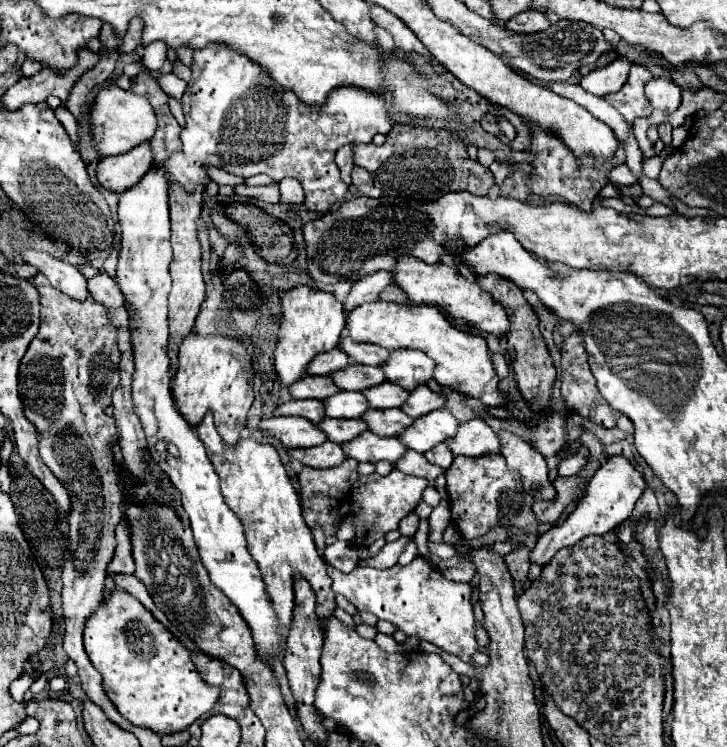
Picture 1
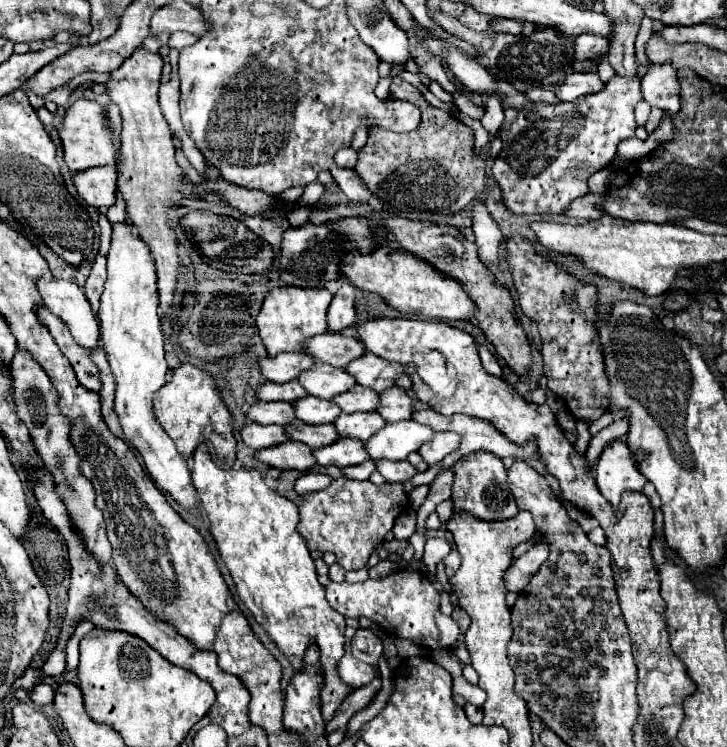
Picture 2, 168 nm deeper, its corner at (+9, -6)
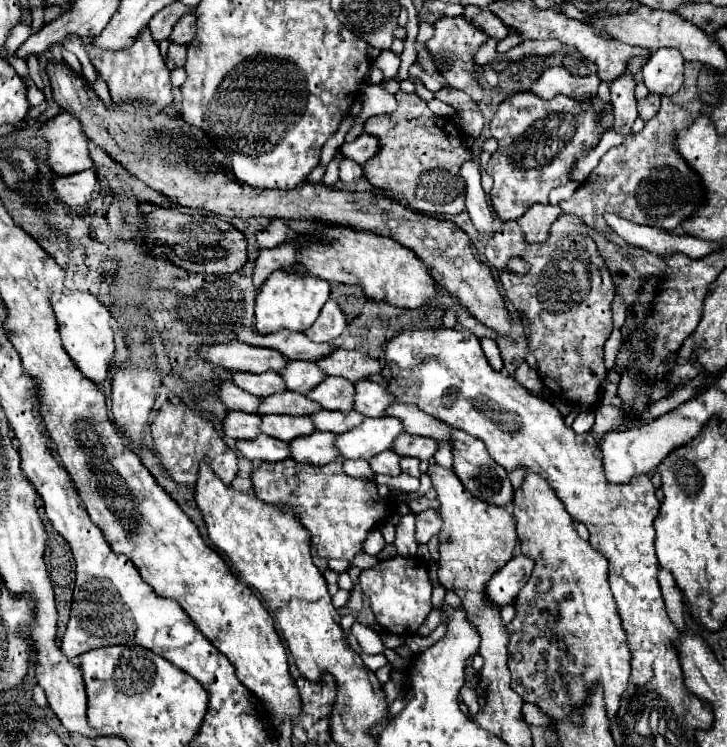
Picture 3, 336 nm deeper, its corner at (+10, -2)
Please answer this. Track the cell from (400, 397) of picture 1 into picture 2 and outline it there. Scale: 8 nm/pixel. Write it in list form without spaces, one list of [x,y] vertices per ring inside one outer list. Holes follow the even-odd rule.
[[[355,384],[355,388],[337,394],[331,398],[333,404],[337,404],[341,408],[341,412],[345,414],[353,414],[353,412],[371,412],[377,408],[379,404],[379,394],[373,392],[371,388],[363,388],[359,384]]]

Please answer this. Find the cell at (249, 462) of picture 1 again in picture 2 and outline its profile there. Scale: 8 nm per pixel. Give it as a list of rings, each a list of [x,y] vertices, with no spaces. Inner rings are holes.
[[[199,444],[193,454],[191,478],[211,522],[209,530],[217,550],[231,572],[239,598],[255,620],[269,632],[295,670],[303,670],[307,646],[317,644],[325,670],[321,710],[325,722],[333,720],[337,708],[351,694],[337,674],[337,664],[345,652],[345,618],[325,600],[325,588],[317,580],[313,558],[303,536],[297,532],[297,506],[267,488],[257,470],[237,468],[233,472],[213,472],[213,460],[205,444]]]

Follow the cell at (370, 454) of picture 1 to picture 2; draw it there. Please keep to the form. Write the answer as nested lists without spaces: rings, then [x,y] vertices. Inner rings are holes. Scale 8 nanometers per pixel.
[[[339,438],[335,444],[327,448],[317,448],[313,452],[315,452],[315,460],[319,466],[345,468],[345,466],[355,466],[355,464],[369,460],[365,444],[353,438]]]

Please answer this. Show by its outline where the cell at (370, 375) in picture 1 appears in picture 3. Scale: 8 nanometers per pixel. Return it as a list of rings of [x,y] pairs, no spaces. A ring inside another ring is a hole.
[[[298,360],[288,362],[288,366],[282,370],[280,376],[286,378],[288,390],[294,390],[300,394],[312,392],[322,380],[328,378],[328,374],[322,372],[316,362],[298,362]]]

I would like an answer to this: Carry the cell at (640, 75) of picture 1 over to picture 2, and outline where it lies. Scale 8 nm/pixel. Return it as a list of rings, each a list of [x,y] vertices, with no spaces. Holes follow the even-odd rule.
[[[611,78],[597,94],[581,96],[575,102],[535,104],[533,108],[505,108],[505,120],[499,128],[503,148],[493,162],[491,174],[501,188],[501,202],[513,214],[561,214],[565,206],[587,194],[587,178],[605,168],[615,158],[615,148],[621,140],[635,134],[635,104],[643,100],[639,78]]]

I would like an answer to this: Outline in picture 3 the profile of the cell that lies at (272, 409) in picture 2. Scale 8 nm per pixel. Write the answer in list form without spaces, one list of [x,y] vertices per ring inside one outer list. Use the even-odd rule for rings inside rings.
[[[222,382],[218,396],[228,406],[228,410],[240,410],[240,412],[250,412],[250,414],[258,414],[260,412],[262,398],[244,392],[242,388],[238,388],[232,382]]]

